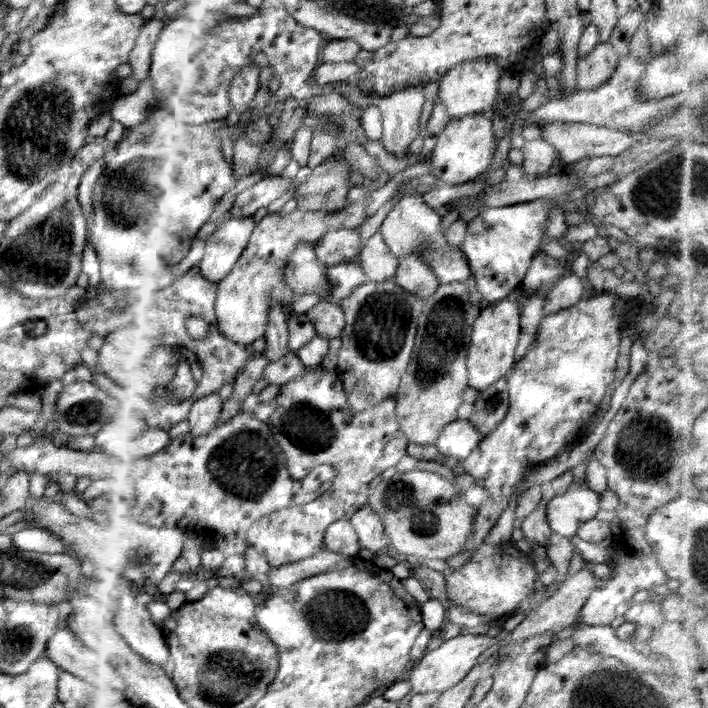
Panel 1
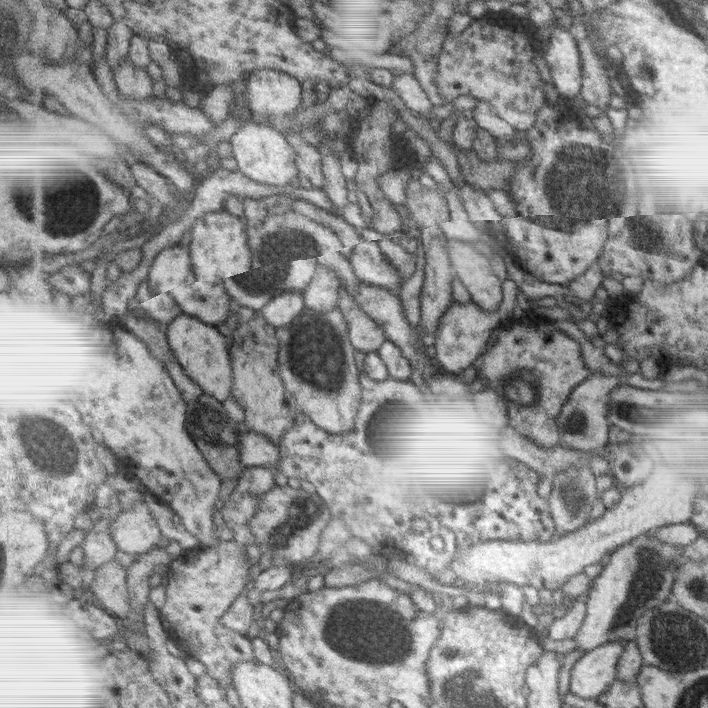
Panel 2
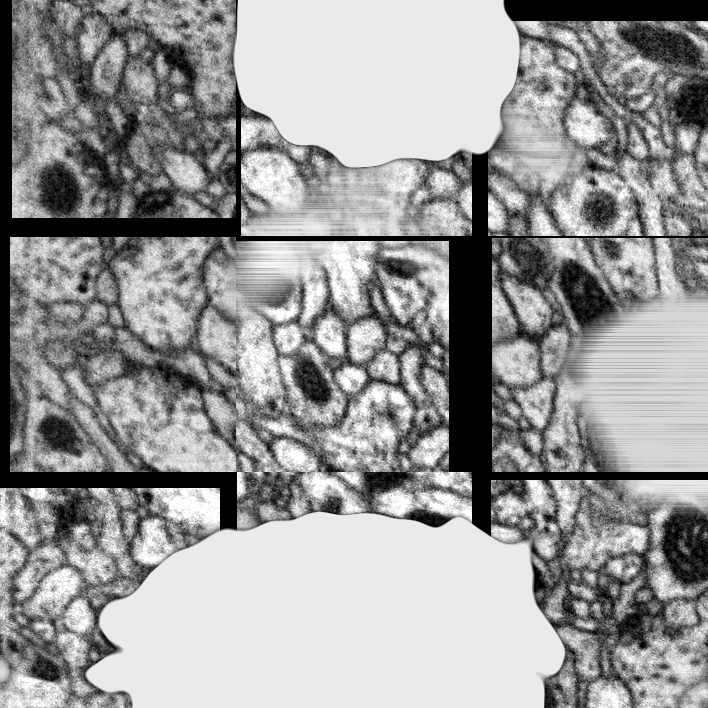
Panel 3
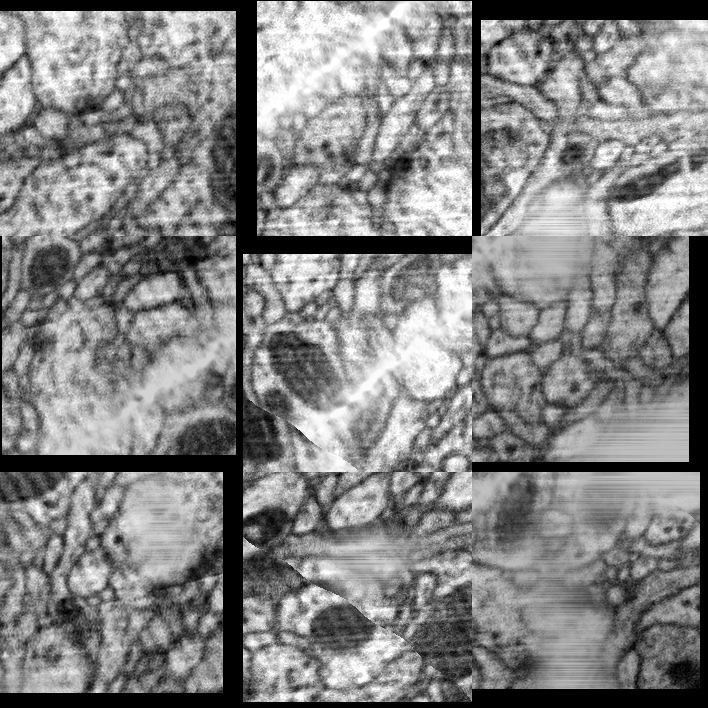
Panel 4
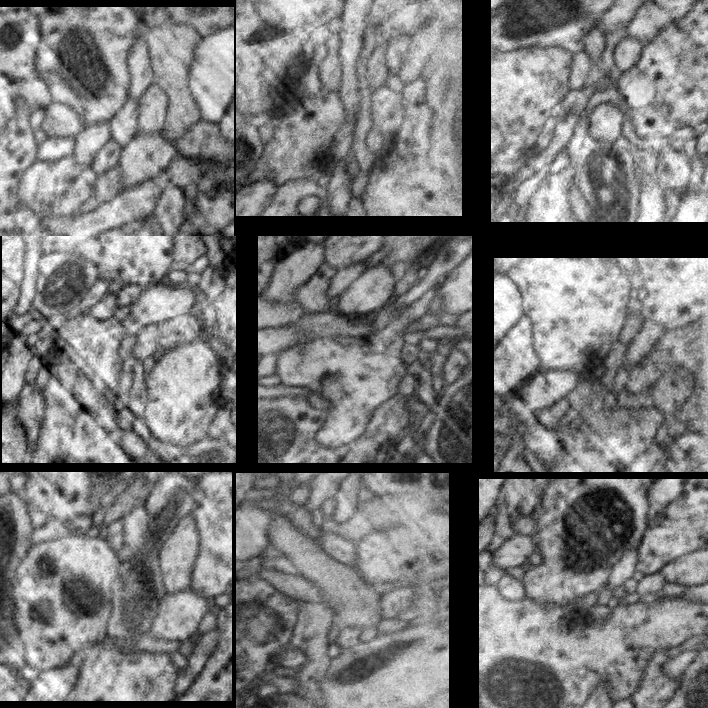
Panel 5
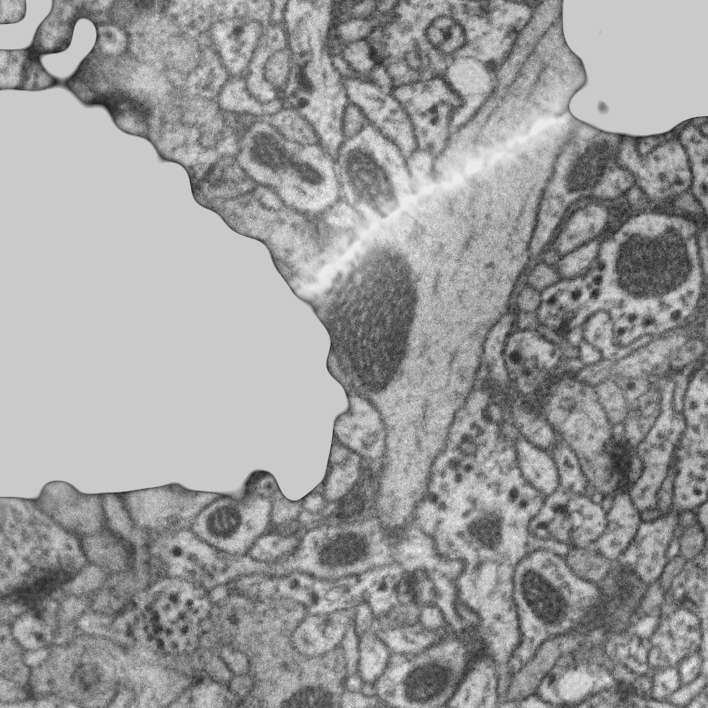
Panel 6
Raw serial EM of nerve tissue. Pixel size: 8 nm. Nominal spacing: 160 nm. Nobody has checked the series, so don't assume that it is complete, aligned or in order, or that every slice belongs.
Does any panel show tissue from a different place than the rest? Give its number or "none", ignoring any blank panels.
6

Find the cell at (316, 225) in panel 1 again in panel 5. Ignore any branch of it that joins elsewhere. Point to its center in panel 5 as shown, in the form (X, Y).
(178, 617)

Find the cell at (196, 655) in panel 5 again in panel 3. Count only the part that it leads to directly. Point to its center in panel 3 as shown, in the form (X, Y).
(437, 389)

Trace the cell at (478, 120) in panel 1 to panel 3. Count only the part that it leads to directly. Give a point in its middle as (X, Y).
(268, 173)

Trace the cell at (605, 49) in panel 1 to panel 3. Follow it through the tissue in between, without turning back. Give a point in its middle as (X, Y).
(138, 79)

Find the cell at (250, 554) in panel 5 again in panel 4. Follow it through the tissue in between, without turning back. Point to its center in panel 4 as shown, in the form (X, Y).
(525, 58)

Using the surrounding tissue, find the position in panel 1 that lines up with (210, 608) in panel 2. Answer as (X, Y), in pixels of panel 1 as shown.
(483, 595)

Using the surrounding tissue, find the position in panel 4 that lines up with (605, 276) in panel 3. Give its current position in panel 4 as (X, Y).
(343, 286)

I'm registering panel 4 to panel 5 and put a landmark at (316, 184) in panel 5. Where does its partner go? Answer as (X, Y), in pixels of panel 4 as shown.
(339, 187)

